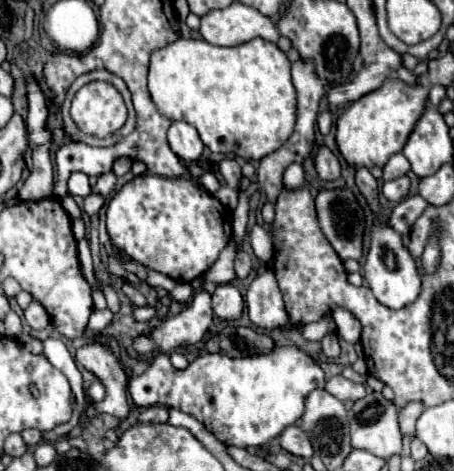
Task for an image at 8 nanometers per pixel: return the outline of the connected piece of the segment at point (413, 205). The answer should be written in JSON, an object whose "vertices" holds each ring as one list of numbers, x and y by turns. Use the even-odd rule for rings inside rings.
{"vertices":[[419,195,405,197,405,201,401,201,401,203,393,209,393,213,391,213,391,217,389,217,389,225,395,227,395,229,403,235,403,225,405,225,405,221,407,221,407,219,403,219,403,217,421,215,427,205,429,205,429,203,427,203,423,197,419,197],[393,217,395,217,395,219,393,219]]}

